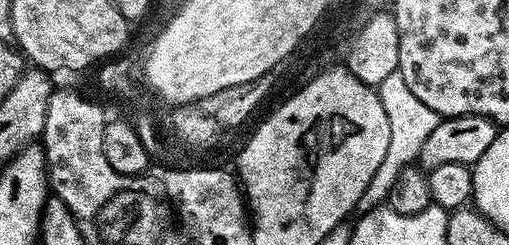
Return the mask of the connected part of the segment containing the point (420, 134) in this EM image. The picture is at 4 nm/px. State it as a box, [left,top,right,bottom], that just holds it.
[355,71,442,215]

